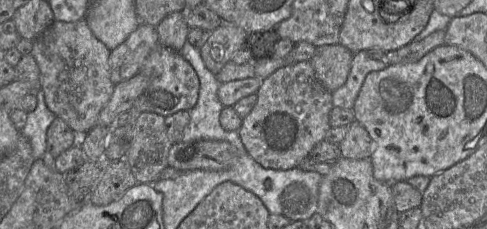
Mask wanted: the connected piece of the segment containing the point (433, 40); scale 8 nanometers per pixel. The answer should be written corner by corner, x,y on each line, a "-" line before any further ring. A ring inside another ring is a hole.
445,30
435,31
419,41
413,41
397,50
386,52
384,62
388,65
414,63
427,53
445,44

